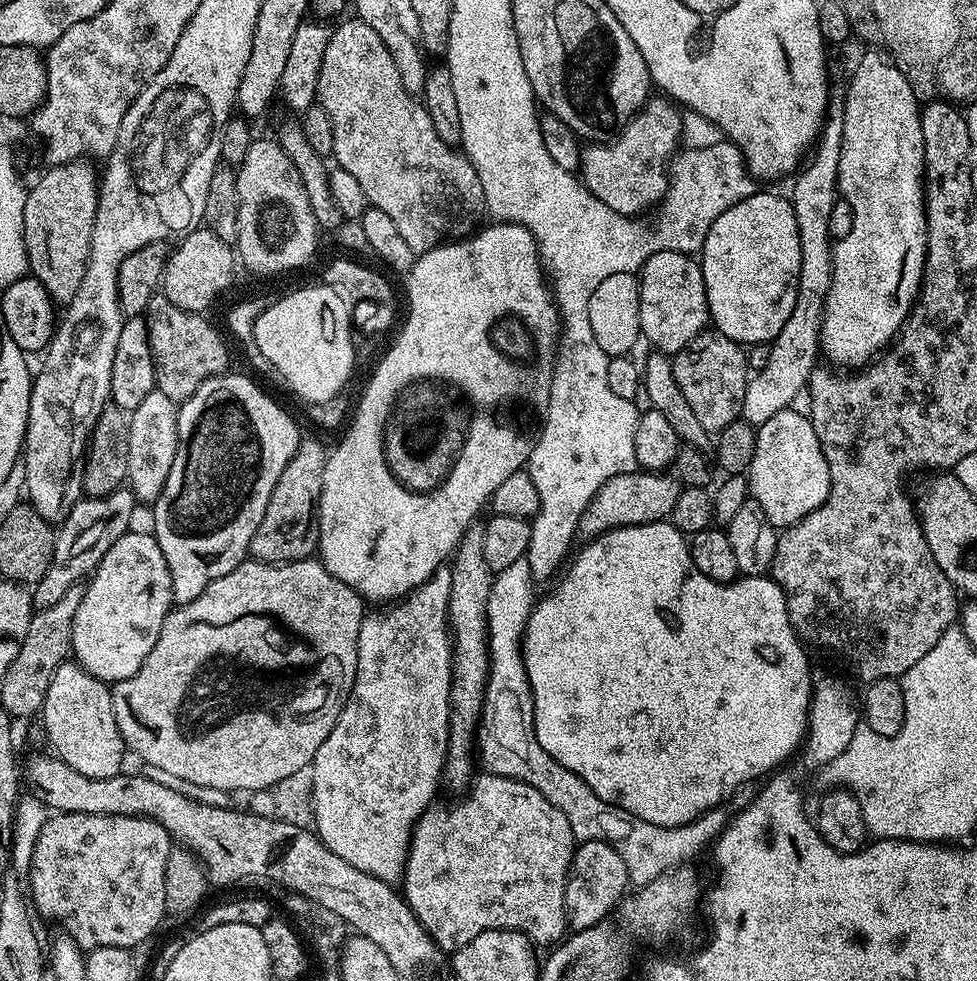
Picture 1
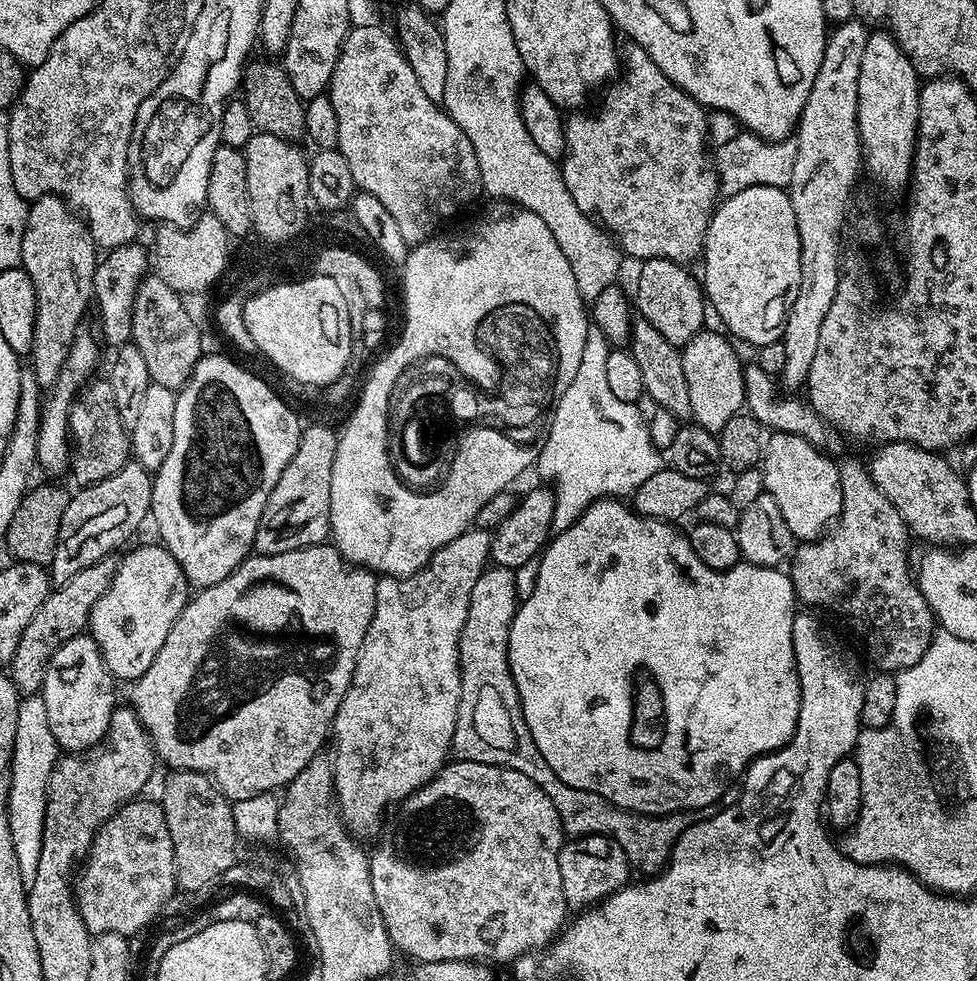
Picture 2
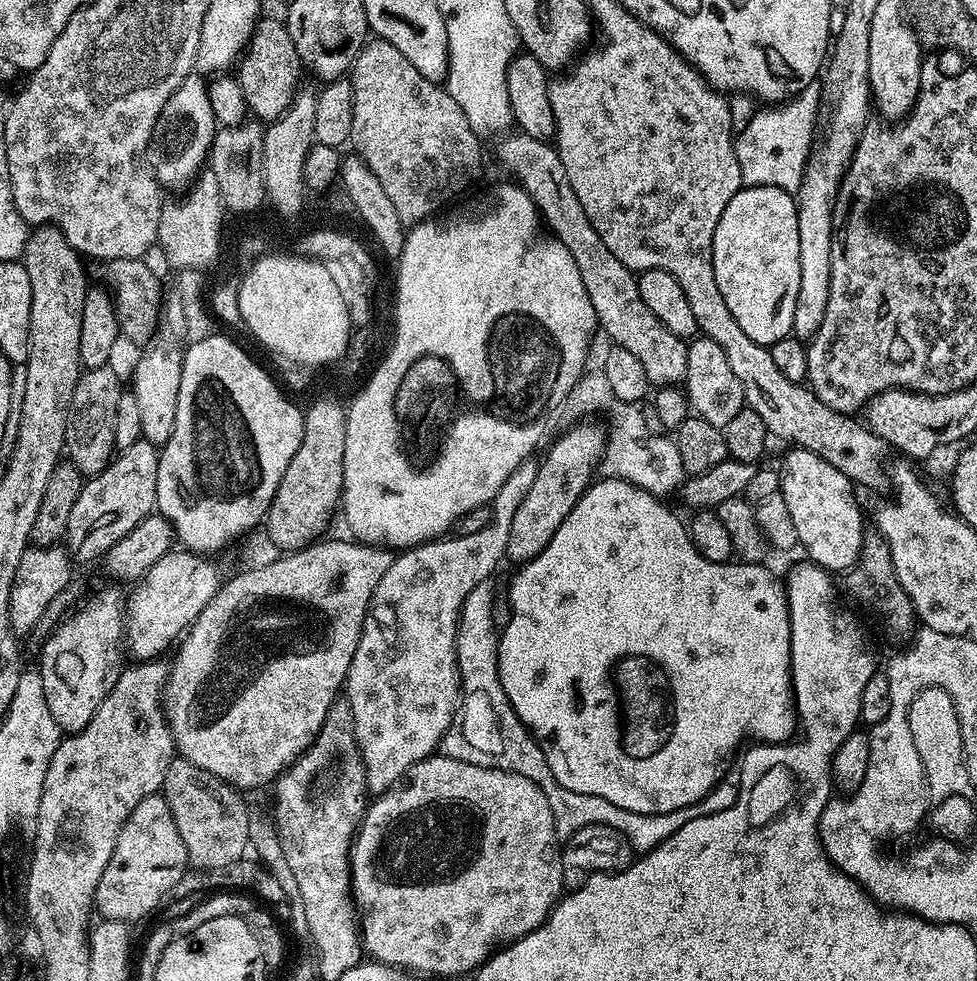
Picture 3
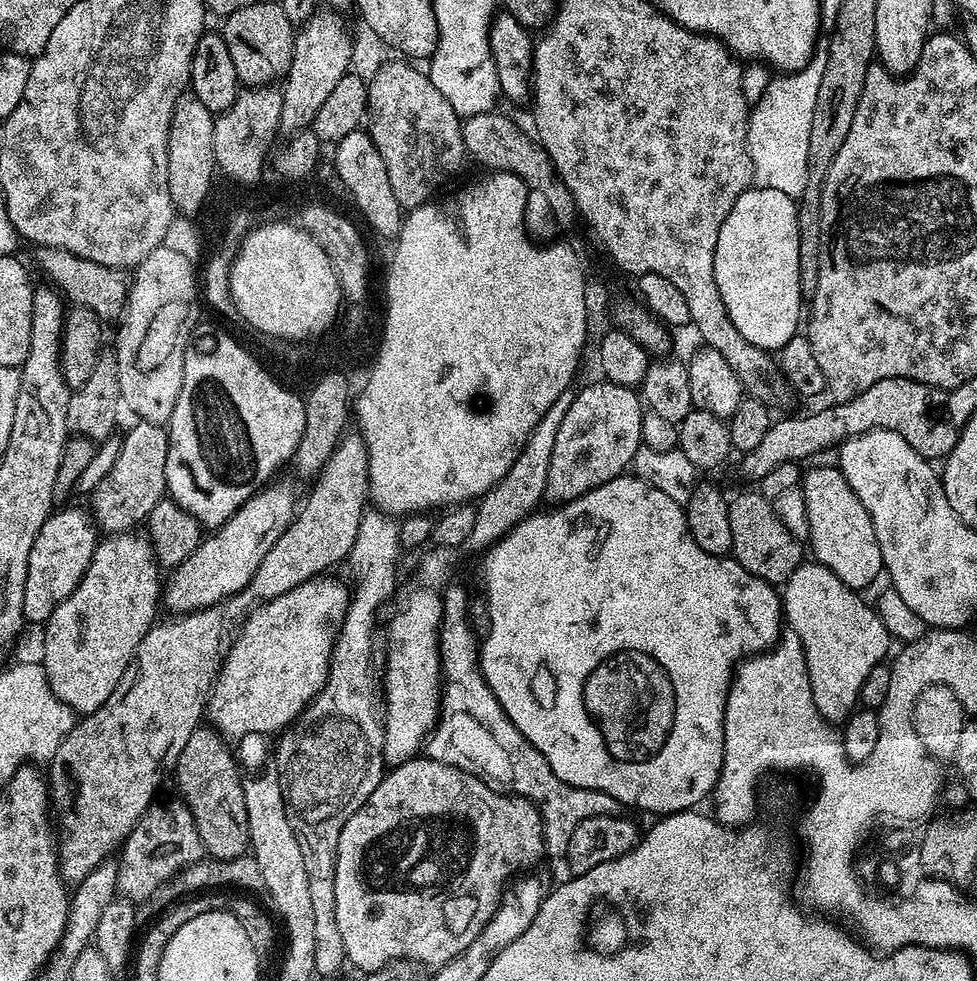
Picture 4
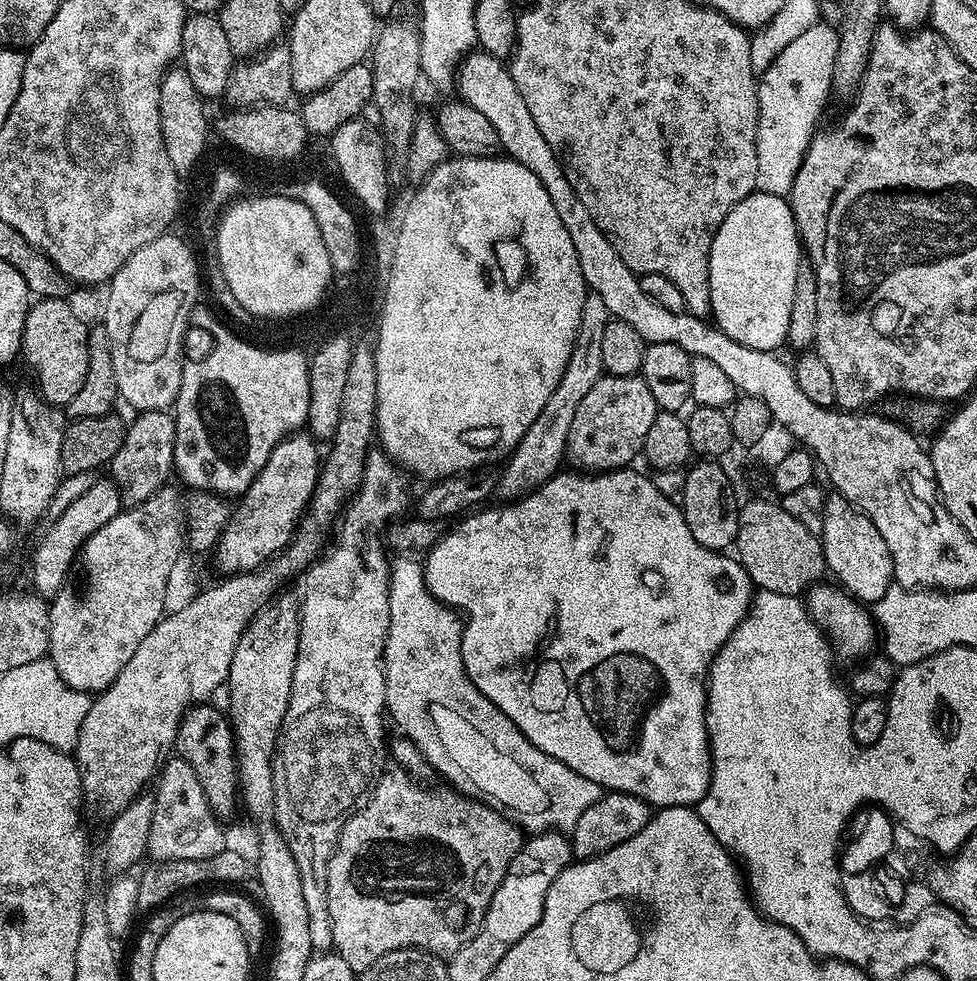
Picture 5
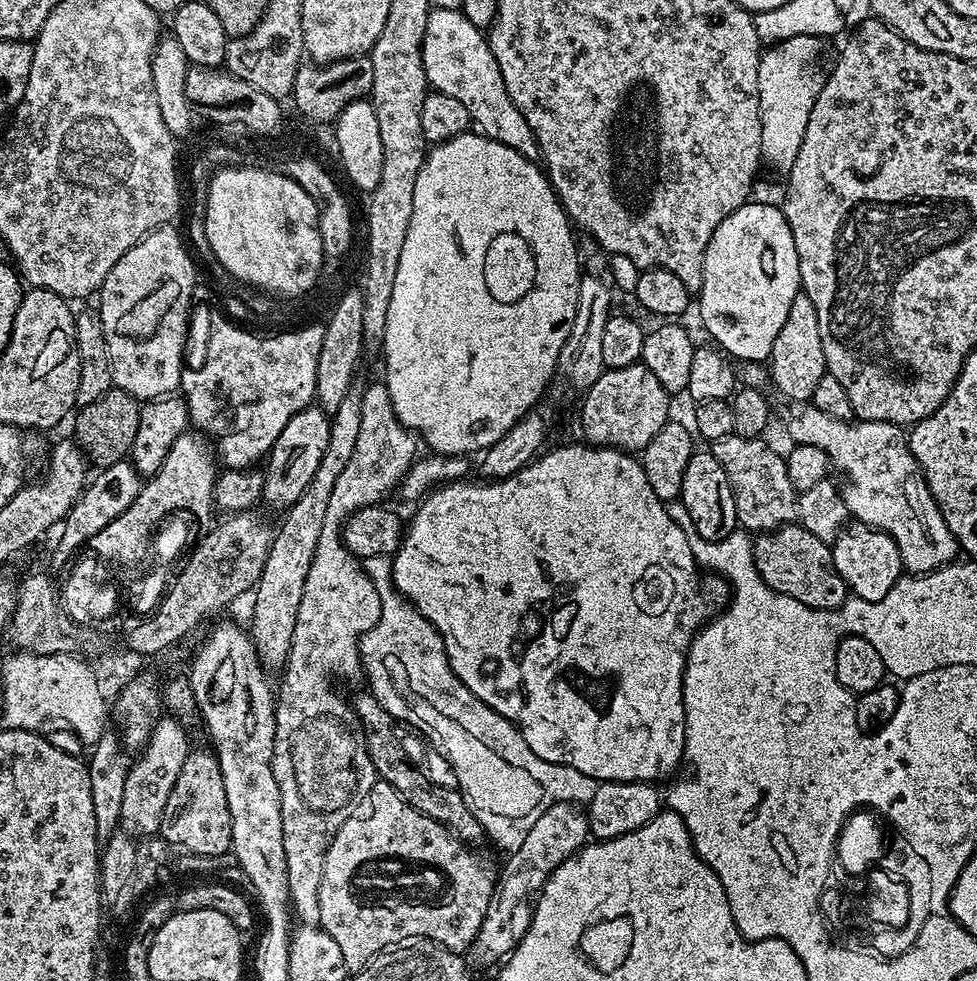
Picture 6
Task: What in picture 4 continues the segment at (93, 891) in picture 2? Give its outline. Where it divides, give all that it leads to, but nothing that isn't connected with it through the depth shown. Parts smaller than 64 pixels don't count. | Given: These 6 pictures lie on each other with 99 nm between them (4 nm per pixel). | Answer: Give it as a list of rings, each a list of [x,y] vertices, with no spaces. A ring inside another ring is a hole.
[[[157,798],[144,811],[119,851],[116,891],[129,902],[150,898],[158,886],[162,886],[170,877],[177,876],[186,866],[197,864],[204,855],[198,828],[194,826],[194,818],[184,801],[179,798]]]

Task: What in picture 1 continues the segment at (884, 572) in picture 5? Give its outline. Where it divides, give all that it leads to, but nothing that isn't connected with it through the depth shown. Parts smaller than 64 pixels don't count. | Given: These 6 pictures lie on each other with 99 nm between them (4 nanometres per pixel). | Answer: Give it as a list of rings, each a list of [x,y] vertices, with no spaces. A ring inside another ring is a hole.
[[[795,407],[783,408],[774,418],[756,428],[754,458],[747,470],[748,491],[751,499],[762,506],[762,514],[770,518],[777,530],[791,528],[806,514],[818,510],[830,494],[830,466],[812,421]]]

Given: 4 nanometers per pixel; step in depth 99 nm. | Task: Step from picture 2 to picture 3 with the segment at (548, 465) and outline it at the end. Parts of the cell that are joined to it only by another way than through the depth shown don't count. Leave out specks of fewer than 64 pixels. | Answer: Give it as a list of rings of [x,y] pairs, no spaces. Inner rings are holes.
[[[596,370],[584,376],[576,385],[567,389],[562,405],[572,418],[584,418],[587,412],[608,412],[612,425],[606,428],[606,447],[598,461],[598,468],[605,477],[625,480],[648,493],[664,498],[666,494],[675,493],[683,485],[686,473],[682,466],[682,456],[678,454],[675,439],[668,440],[664,434],[653,434],[645,413],[634,404],[623,404],[610,390],[603,371]]]

